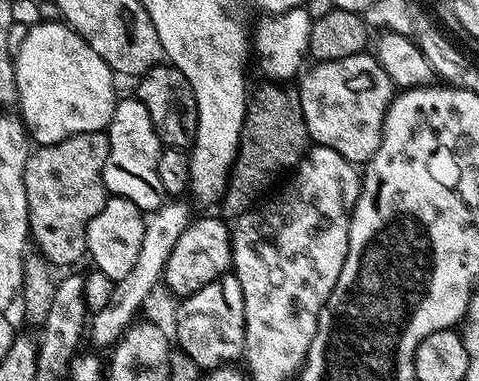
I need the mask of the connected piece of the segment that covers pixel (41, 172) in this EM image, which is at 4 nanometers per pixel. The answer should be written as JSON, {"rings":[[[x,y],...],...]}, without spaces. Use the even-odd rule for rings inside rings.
{"rings":[[[106,130],[90,131],[62,139],[56,143],[45,143],[36,146],[27,158],[25,165],[25,193],[29,201],[29,225],[33,243],[38,254],[56,268],[71,269],[79,258],[87,255],[87,230],[89,221],[101,213],[107,204],[109,192],[103,183],[103,170],[109,153],[109,137]]]}

